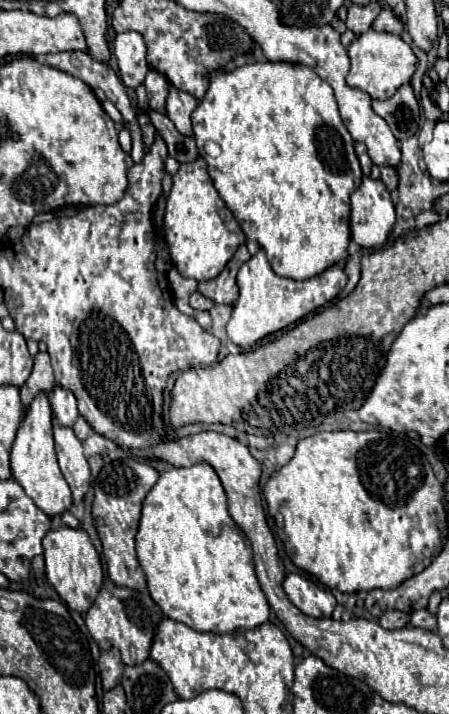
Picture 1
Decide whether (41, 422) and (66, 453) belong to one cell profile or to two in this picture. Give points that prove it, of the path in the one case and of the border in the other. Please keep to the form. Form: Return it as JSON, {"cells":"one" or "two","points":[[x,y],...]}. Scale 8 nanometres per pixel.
{"cells":"two","points":[[53,419],[52,434],[58,464],[61,468],[61,473],[63,474],[65,481],[67,481],[70,490],[72,491],[72,498],[74,504]]}

